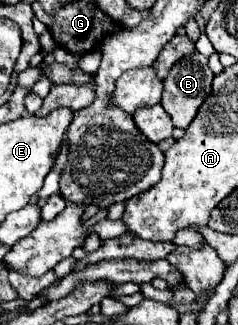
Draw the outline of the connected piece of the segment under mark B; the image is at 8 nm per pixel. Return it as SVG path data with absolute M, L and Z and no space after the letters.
M198 51L185 56L173 65L164 81L163 102L161 104L177 128L187 128L191 124L199 106L203 104L203 100L211 92L211 80L213 80L213 72L209 70L208 58Z

